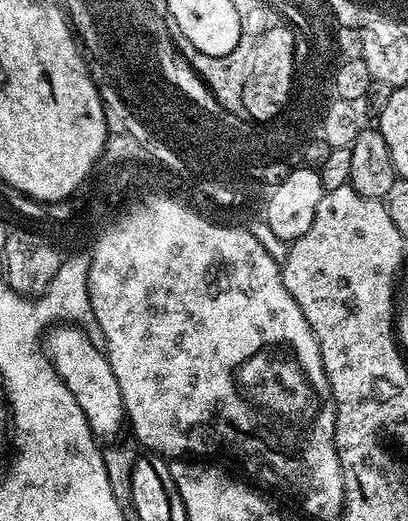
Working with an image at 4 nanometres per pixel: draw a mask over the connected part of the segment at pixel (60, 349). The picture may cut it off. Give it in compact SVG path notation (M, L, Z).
M60 324L47 331L43 341L43 351L51 367L61 378L62 384L72 390L72 398L84 410L88 426L99 441L110 442L127 423L124 398L120 394L120 382L108 362L105 353L92 344L93 340L81 327L71 324Z

